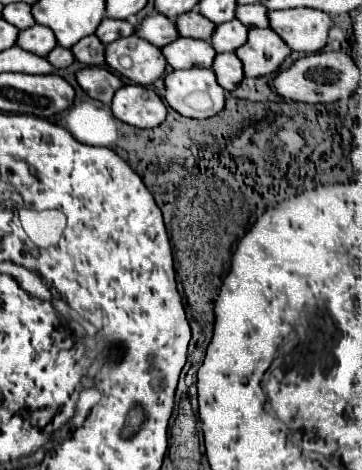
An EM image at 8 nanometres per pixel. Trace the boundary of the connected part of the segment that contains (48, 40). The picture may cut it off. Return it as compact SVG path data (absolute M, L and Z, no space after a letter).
M34 24L32 28L28 30L22 30L16 44L28 52L34 52L38 56L48 56L50 50L58 44L54 40L54 32L50 32L46 26L40 26L40 24Z

